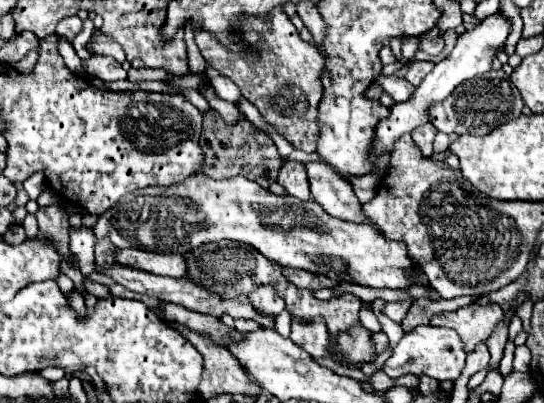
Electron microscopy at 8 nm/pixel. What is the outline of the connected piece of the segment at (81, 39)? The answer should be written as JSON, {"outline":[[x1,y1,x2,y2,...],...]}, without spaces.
{"outline":[[89,17,83,21,83,28,80,33,76,35,76,37,72,41,72,45,77,53,77,55,82,59,88,59,91,54,85,48,87,42,89,41,92,32,94,30,93,20]]}

